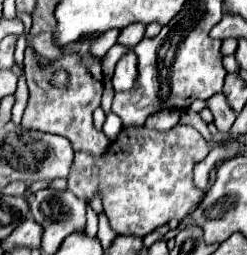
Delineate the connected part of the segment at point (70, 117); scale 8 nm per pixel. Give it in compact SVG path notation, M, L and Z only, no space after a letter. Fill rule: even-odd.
M91 39L81 43L69 43L69 47L61 47L61 59L49 61L47 65L39 63L39 55L31 43L27 43L25 51L25 75L29 85L29 103L23 115L21 127L49 131L67 137L73 143L75 151L85 151L89 155L105 155L109 141L103 131L97 131L93 125L93 111L101 103L103 95L103 71L101 59L91 53ZM57 69L65 69L69 75L69 83L65 87L55 87L51 83L53 73Z

